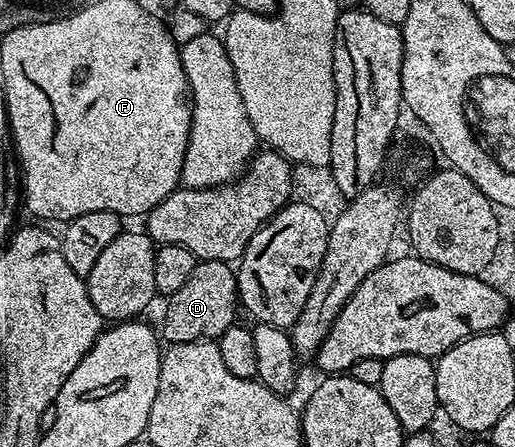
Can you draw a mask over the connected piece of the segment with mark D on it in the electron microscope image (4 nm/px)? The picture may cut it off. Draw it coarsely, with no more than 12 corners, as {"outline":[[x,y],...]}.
{"outline":[[197,262],[167,296],[165,344],[218,341],[237,322],[233,264]]}

